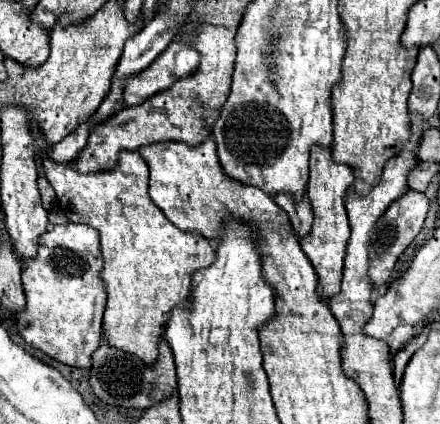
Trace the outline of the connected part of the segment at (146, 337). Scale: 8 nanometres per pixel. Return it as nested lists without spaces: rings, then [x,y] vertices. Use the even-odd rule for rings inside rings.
[[[120,153],[118,165],[114,171],[90,173],[82,175],[74,169],[72,163],[58,165],[44,157],[46,179],[56,191],[58,207],[72,223],[86,223],[100,233],[104,269],[102,279],[108,291],[108,303],[104,311],[102,331],[110,347],[122,349],[140,357],[146,365],[154,365],[158,359],[158,343],[164,339],[164,327],[170,319],[170,309],[178,305],[186,305],[186,297],[190,297],[190,275],[206,265],[214,263],[214,247],[208,239],[194,233],[182,233],[176,225],[172,225],[160,207],[148,195],[148,165],[140,157],[140,153]]]

